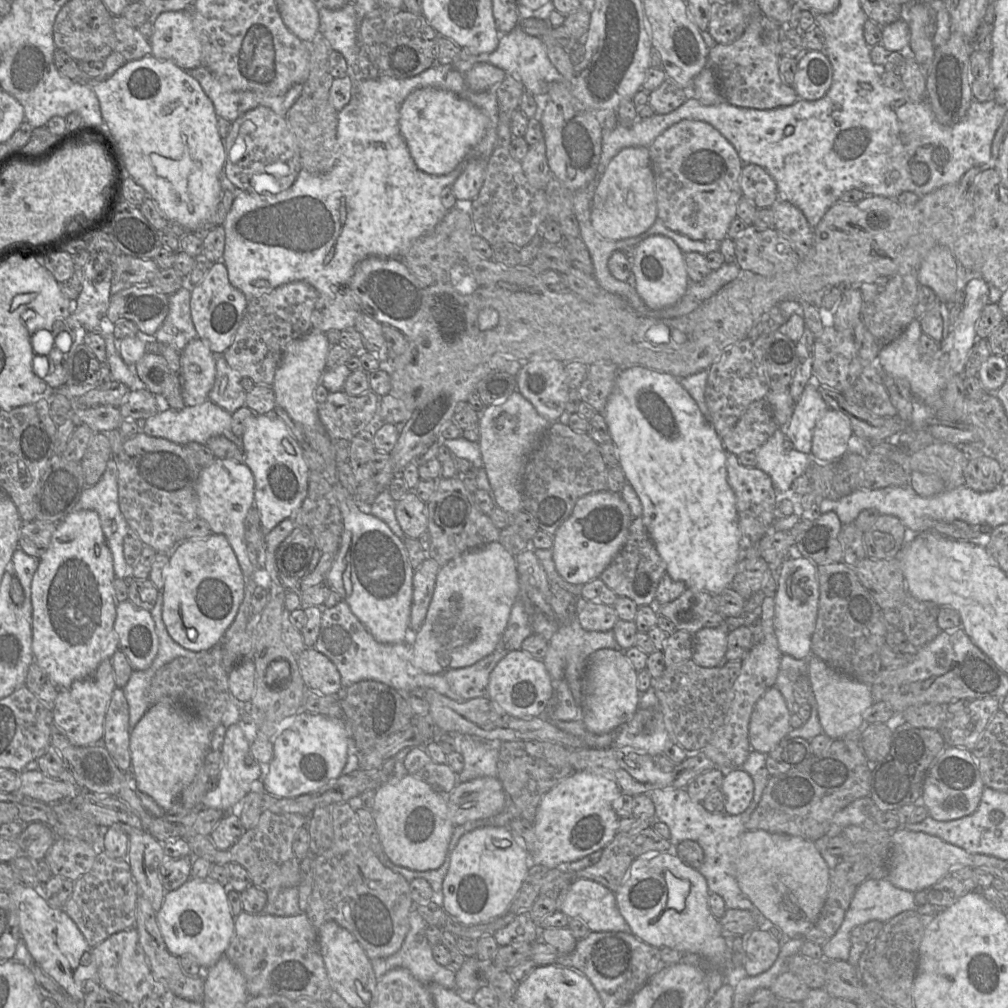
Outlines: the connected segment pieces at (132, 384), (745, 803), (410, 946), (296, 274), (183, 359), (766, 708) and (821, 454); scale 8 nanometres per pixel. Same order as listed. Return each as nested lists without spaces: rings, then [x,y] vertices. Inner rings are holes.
[[[106,322],[99,331],[106,343],[107,364],[111,372],[112,381],[124,383],[131,391],[147,388],[146,384],[138,377],[134,366],[127,365],[119,352],[119,340],[113,335],[114,323]]]
[[[736,768],[724,776],[720,790],[724,796],[724,811],[729,815],[738,815],[749,807],[754,783],[747,772]]]
[[[412,900],[412,909],[409,913],[409,930],[401,948],[389,957],[371,959],[371,965],[377,982],[381,980],[388,971],[395,968],[404,968],[423,984],[437,983],[446,989],[455,991],[455,973],[447,969],[445,966],[441,966],[433,959],[432,945],[429,944],[425,936],[426,925],[427,922],[417,912],[415,909],[415,903]]]
[[[434,64],[420,74],[405,79],[379,76],[376,79],[358,81],[357,92],[353,94],[350,102],[340,112],[338,112],[338,125],[335,143],[336,163],[329,172],[325,174],[312,174],[306,170],[301,170],[295,182],[290,188],[274,195],[260,196],[251,194],[248,191],[235,189],[235,200],[223,223],[225,230],[225,248],[222,262],[225,264],[228,270],[230,283],[245,295],[247,301],[267,294],[281,285],[296,281],[306,282],[310,284],[316,289],[318,293],[329,291],[331,287],[346,287],[347,285],[349,285],[356,266],[365,258],[372,256],[381,258],[401,258],[401,256],[404,255],[404,253],[409,249],[409,247],[415,240],[435,228],[435,226],[448,212],[441,202],[442,190],[445,187],[451,186],[455,182],[455,180],[462,173],[468,162],[473,157],[488,159],[494,150],[497,140],[498,104],[496,99],[496,92],[471,91],[467,87],[463,75],[464,74],[455,70],[451,64]],[[428,87],[453,92],[460,98],[470,102],[475,107],[480,109],[487,118],[487,127],[478,145],[459,163],[459,165],[454,170],[445,175],[430,175],[418,169],[409,153],[408,147],[402,135],[400,134],[399,129],[400,108],[403,101],[411,92],[420,88]]]
[[[195,338],[180,353],[181,395],[185,406],[195,406],[209,398],[216,376],[215,354],[206,340]]]
[[[770,687],[756,702],[749,722],[752,750],[769,753],[792,729],[786,701],[780,691]]]
[[[829,409],[814,427],[811,458],[818,462],[838,459],[847,452],[852,434],[849,418],[838,410]]]

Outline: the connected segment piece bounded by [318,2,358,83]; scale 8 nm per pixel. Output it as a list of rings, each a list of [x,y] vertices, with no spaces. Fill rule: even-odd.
[[[352,2],[339,9],[330,10],[321,8],[318,10],[320,27],[332,50],[343,55],[347,63],[347,75],[352,83],[356,76],[352,67],[357,62],[358,43],[356,36],[356,11]]]

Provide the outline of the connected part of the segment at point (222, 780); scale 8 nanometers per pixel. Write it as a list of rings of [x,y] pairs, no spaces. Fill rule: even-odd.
[[[238,723],[226,729],[220,752],[222,754],[222,764],[219,776],[217,777],[218,785],[214,791],[207,791],[202,805],[206,808],[218,809],[227,813],[238,809],[243,798],[251,789],[251,784],[260,778],[262,767],[252,758],[250,743]]]

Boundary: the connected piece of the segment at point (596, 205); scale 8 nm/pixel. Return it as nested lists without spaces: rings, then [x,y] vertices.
[[[624,148],[611,159],[596,187],[592,199],[592,226],[604,238],[623,240],[644,233],[657,217],[656,186],[649,148]]]

